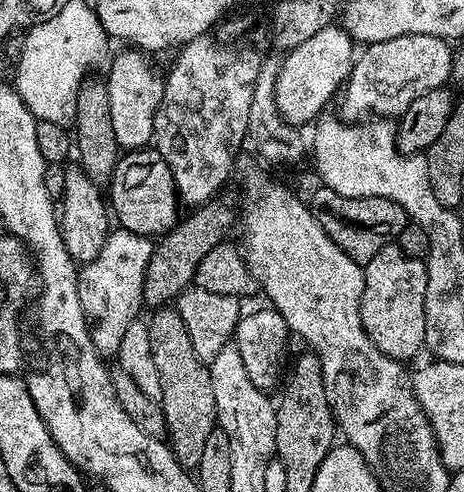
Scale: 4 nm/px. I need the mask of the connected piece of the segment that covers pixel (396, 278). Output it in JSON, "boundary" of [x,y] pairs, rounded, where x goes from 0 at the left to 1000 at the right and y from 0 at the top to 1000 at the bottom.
{"boundary":[[[851,494],[828,498],[797,530],[784,533],[787,581],[778,602],[778,654],[808,705],[843,730],[866,738],[909,715],[916,699],[916,610],[920,608],[920,551],[909,524],[881,522]]]}

